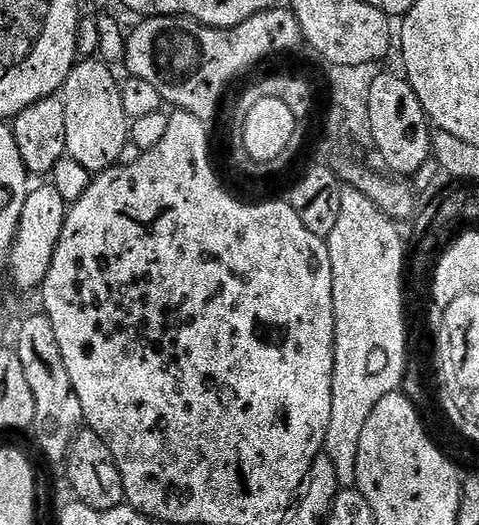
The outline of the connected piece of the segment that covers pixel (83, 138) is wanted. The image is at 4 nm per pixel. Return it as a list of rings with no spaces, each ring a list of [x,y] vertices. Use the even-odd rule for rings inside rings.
[[[81,58],[66,77],[62,88],[62,100],[65,107],[65,137],[64,150],[67,158],[78,161],[82,169],[93,173],[108,170],[117,166],[123,146],[130,142],[130,120],[128,114],[122,109],[120,96],[120,83],[112,76],[113,68],[99,58]]]

